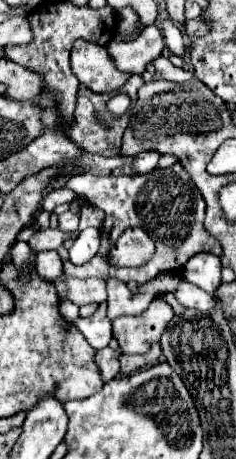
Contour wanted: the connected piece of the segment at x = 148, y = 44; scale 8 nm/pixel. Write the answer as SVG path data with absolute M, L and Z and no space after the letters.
M152 25L152 27L146 27L136 39L112 41L108 43L106 49L118 71L142 75L146 71L146 65L154 61L158 55L162 55L164 37L162 37L162 31L156 25Z

